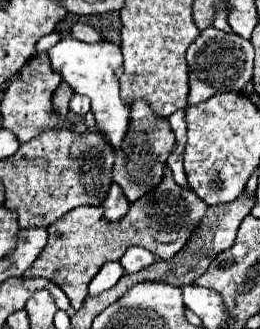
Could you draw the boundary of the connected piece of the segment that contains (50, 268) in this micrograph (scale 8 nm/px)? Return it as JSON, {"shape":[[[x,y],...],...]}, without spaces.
{"shape":[[[167,169],[161,185],[153,193],[133,203],[133,209],[129,209],[127,215],[117,223],[105,219],[102,206],[75,207],[63,215],[63,219],[55,221],[49,227],[47,247],[39,253],[31,269],[25,271],[25,277],[45,277],[57,283],[67,293],[71,307],[79,309],[87,297],[91,279],[97,275],[103,263],[119,261],[131,245],[145,247],[159,259],[171,259],[187,243],[205,211],[207,205],[195,195],[195,191],[179,187]]]}

